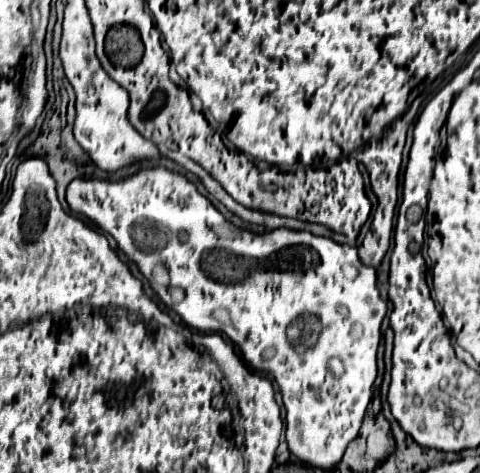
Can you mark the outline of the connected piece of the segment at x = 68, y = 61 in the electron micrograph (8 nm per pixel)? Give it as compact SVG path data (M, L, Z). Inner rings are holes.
M63 17L63 35L59 45L59 59L63 63L63 71L77 95L77 119L75 119L75 139L85 149L85 153L93 159L93 163L103 171L117 171L125 165L131 165L139 159L159 157L157 147L143 139L127 121L129 95L117 85L101 67L95 55L95 39L93 25L89 17Z

